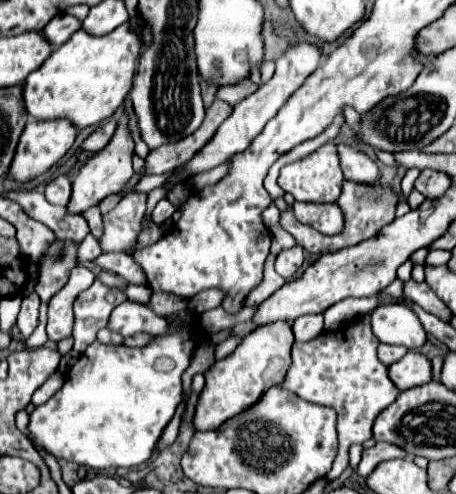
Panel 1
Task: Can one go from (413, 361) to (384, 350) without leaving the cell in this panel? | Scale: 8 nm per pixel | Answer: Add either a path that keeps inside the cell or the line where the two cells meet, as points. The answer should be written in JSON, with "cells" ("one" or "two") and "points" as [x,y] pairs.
{"cells":"two","points":[[388,367],[394,364],[394,362],[401,360],[408,353],[408,350]]}

